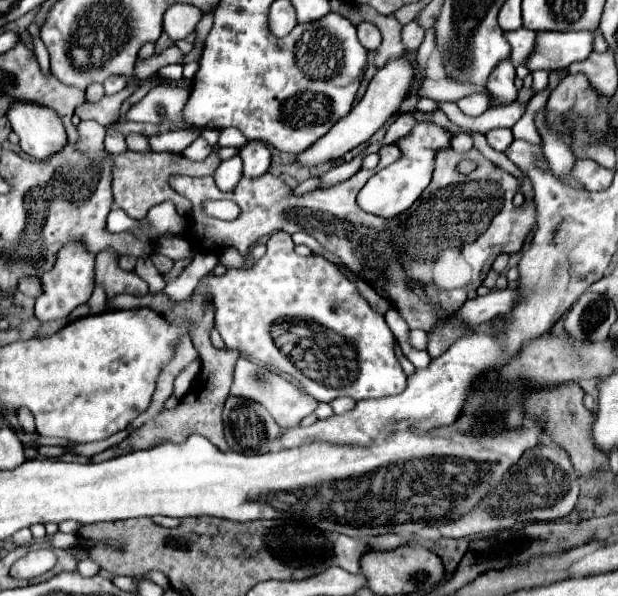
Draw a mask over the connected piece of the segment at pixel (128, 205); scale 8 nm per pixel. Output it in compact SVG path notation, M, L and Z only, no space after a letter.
M217 148L209 154L205 162L191 162L183 158L181 154L157 154L157 152L121 152L113 156L113 198L119 208L123 208L131 218L143 218L147 210L155 204L161 204L165 200L171 200L177 206L179 216L191 214L191 202L187 198L181 198L175 190L169 186L169 176L173 174L185 174L185 176L197 176L197 174L213 174L217 166L221 164L221 158L217 156Z

